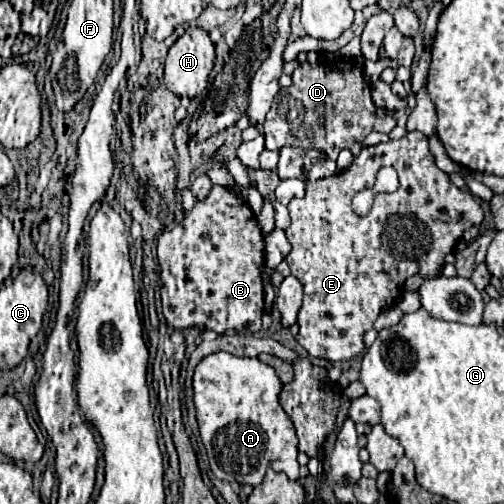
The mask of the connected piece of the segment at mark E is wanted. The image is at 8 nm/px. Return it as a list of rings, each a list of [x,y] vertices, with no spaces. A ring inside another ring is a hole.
[[[408,132],[400,140],[390,140],[378,146],[364,146],[350,168],[336,172],[334,176],[322,180],[306,182],[306,196],[302,200],[294,198],[288,204],[292,218],[290,228],[286,230],[292,252],[286,256],[286,262],[292,270],[292,276],[304,286],[304,304],[298,314],[298,342],[314,358],[324,360],[350,360],[364,350],[362,336],[372,328],[372,322],[378,314],[392,306],[396,298],[402,296],[402,286],[408,276],[422,274],[434,278],[442,266],[444,256],[460,242],[464,230],[478,226],[484,218],[482,208],[476,204],[474,196],[466,190],[452,186],[446,172],[442,172],[428,148],[428,138],[422,132]],[[382,166],[394,166],[398,172],[400,186],[396,192],[378,192],[374,196],[374,206],[366,216],[358,216],[352,210],[352,198],[364,190],[372,188],[376,174]]]

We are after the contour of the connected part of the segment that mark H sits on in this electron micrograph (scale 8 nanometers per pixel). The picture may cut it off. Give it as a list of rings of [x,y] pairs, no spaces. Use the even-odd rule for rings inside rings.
[[[198,26],[186,28],[186,32],[168,50],[166,66],[164,66],[166,88],[172,90],[176,96],[188,96],[188,98],[198,96],[206,88],[212,64],[214,64],[214,44],[208,32],[204,32]]]

